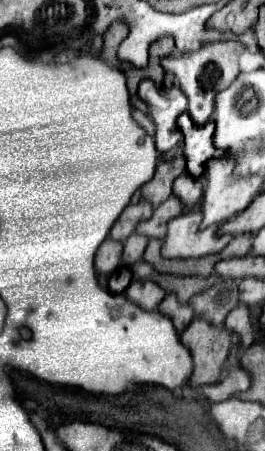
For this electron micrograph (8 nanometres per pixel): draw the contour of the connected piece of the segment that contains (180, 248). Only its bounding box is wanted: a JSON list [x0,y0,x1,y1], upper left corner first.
[162,210,232,258]

